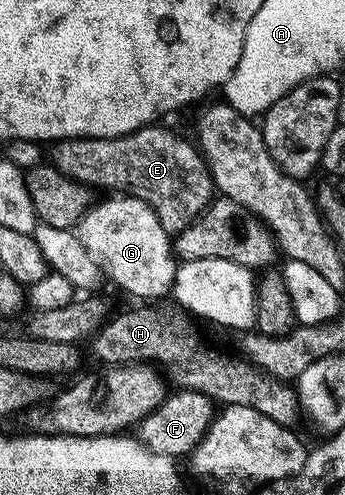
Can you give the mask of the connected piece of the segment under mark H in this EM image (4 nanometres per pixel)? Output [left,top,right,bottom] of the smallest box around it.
[89,304,301,427]

